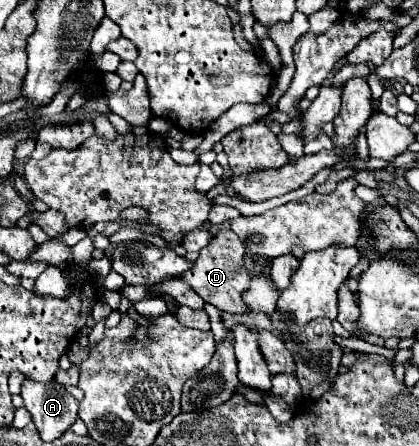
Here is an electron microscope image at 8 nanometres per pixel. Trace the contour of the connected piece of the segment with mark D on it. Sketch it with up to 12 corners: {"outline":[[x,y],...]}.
{"outline":[[220,231],[182,275],[206,301],[248,313],[244,245]]}

